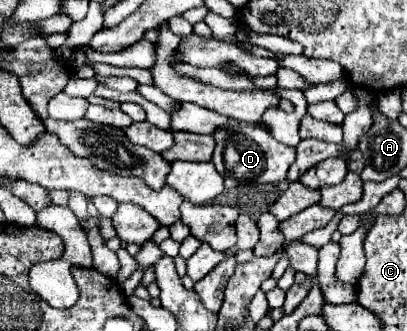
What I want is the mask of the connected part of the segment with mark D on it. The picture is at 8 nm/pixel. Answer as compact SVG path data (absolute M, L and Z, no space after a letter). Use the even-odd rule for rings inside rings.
M230 118L230 122L226 126L216 128L212 136L216 140L212 162L216 170L222 174L226 188L234 188L238 184L280 182L286 178L292 160L296 160L296 150L292 146L274 140L272 134L264 130L260 124L250 124L250 122Z

